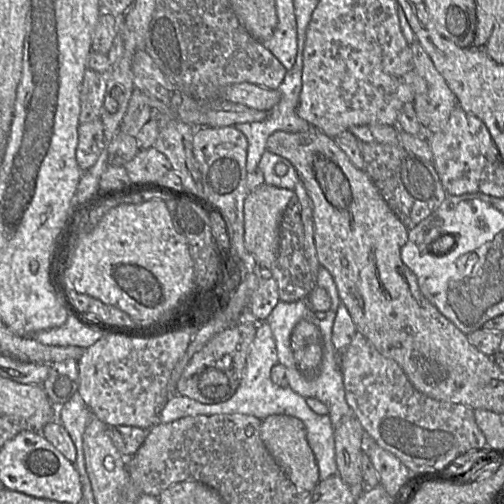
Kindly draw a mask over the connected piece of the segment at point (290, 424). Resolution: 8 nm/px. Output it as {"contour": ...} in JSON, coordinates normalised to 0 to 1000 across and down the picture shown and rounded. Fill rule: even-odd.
{"contour":[[[542,821],[520,833],[516,867],[577,956],[595,970],[619,976],[635,956],[633,927],[609,873],[599,833],[569,821]]]}

